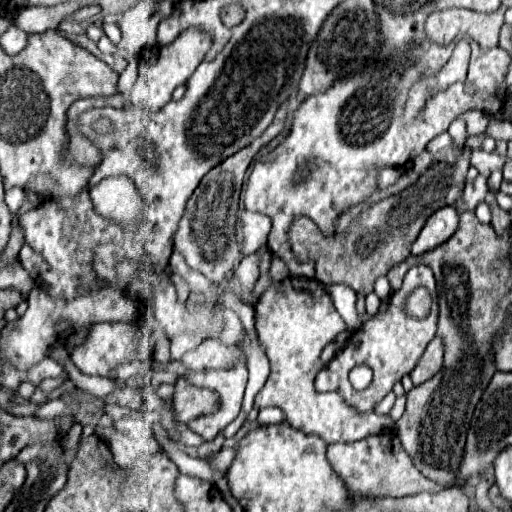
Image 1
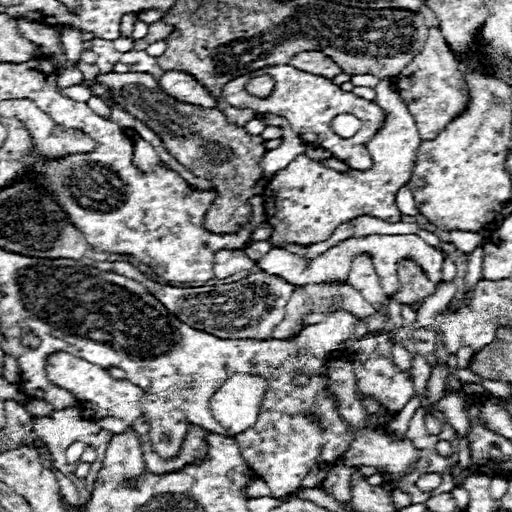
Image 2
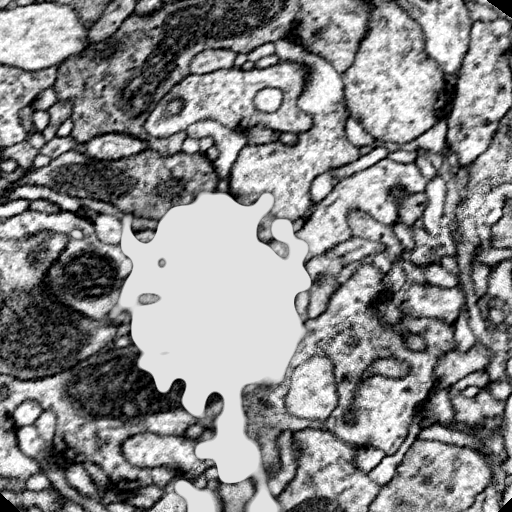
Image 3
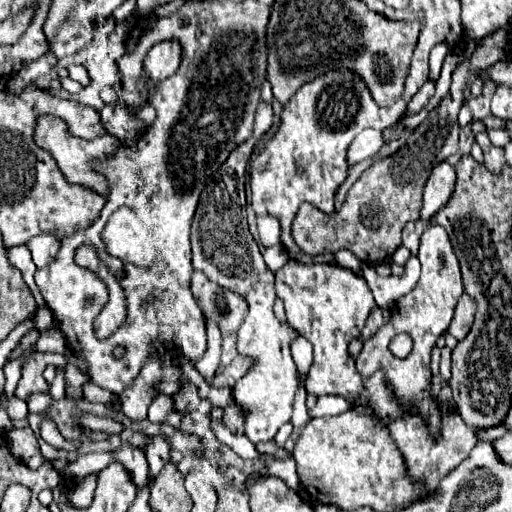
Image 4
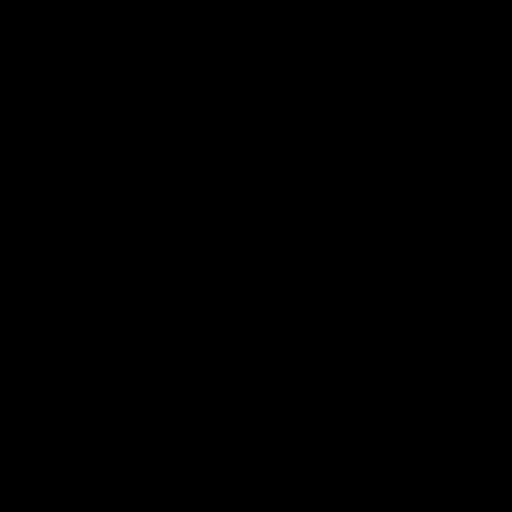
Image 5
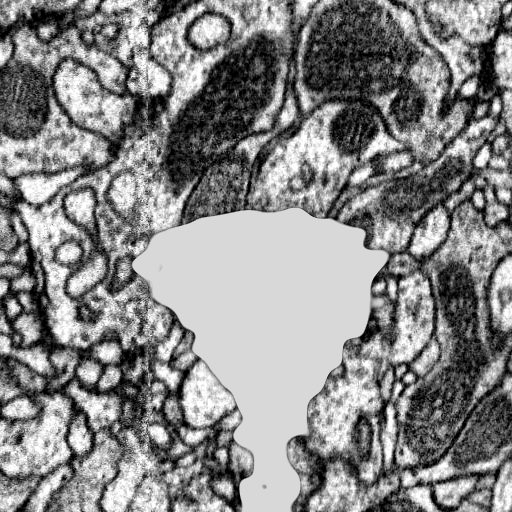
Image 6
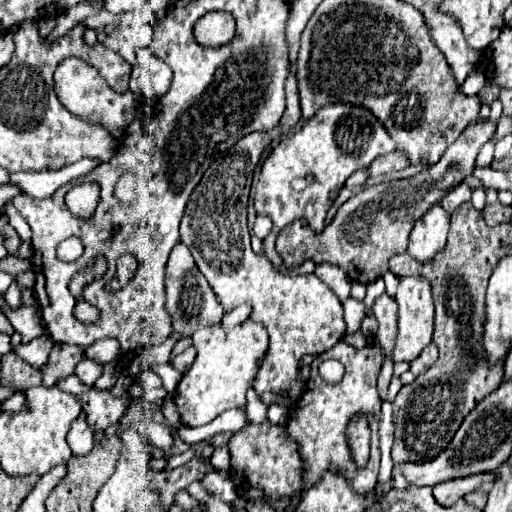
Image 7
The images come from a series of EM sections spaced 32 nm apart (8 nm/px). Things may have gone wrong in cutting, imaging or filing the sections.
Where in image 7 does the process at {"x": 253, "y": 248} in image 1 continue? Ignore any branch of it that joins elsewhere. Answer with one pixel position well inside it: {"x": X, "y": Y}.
{"x": 262, "y": 225}

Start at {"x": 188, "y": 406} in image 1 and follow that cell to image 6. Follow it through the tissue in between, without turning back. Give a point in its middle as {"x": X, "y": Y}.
{"x": 172, "y": 409}

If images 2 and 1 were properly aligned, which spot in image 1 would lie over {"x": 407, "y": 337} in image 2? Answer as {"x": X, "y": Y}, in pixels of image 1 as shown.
{"x": 140, "y": 382}

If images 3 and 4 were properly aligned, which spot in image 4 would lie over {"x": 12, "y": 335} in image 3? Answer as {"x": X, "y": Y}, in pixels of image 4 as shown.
{"x": 326, "y": 6}

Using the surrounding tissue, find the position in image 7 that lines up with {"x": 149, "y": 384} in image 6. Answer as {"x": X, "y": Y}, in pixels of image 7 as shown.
{"x": 147, "y": 383}

